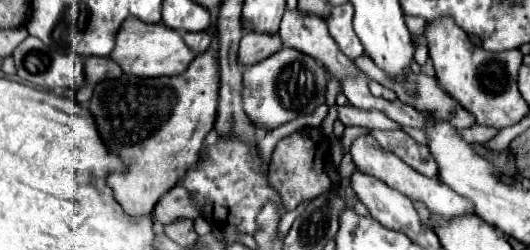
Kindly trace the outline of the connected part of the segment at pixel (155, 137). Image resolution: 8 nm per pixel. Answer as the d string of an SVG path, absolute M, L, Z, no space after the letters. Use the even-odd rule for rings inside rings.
M212 50L196 56L180 76L122 76L94 86L88 110L102 142L112 154L120 156L124 164L122 172L112 172L106 178L106 184L112 188L124 212L130 216L152 216L156 200L172 190L180 172L198 158L206 134L214 128L216 106L218 66Z

